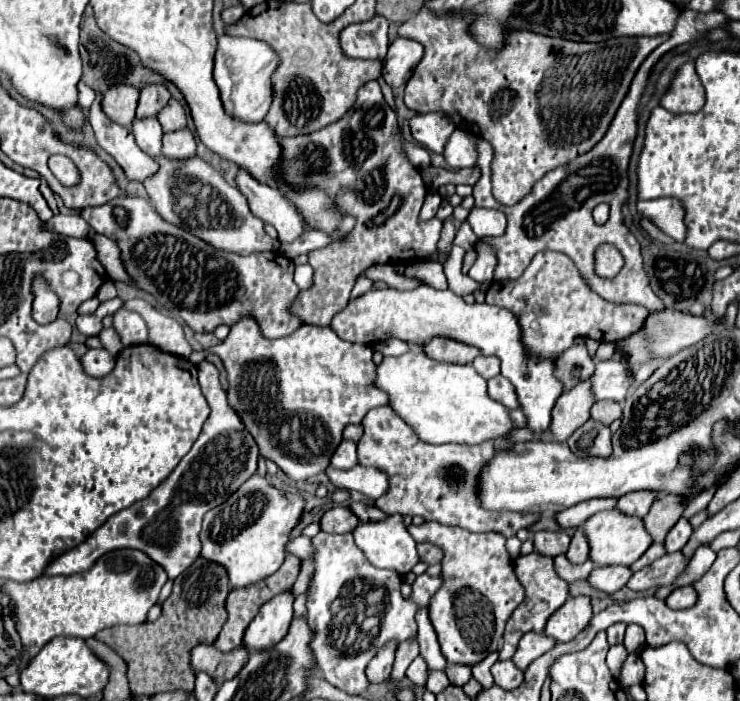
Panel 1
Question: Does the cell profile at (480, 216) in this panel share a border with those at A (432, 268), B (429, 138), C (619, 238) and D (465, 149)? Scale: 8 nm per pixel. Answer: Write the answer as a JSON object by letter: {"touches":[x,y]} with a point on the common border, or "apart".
{"A":"apart","B":"apart","C":{"touches":[500,211]},"D":"apart"}

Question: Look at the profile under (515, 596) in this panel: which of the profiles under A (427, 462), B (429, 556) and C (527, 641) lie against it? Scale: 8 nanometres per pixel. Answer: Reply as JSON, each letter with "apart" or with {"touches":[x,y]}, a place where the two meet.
{"A":{"touches":[467,529]},"B":{"touches":[434,545]},"C":"apart"}

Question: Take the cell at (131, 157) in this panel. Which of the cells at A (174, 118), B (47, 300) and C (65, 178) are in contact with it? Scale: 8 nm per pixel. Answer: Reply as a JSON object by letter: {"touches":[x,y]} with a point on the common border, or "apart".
{"A":"apart","B":"apart","C":"apart"}

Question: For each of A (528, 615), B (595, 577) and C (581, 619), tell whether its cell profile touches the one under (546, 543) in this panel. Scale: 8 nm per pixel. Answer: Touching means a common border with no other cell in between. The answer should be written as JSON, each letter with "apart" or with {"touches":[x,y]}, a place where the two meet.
{"A":{"touches":[543,553]},"B":"apart","C":"apart"}

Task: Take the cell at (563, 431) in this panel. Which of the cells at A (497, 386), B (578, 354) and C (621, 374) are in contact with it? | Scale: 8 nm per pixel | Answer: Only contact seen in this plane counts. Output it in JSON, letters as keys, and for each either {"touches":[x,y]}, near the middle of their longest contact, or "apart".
{"A":"apart","B":{"touches":[576,385]},"C":{"touches":[591,391]}}

